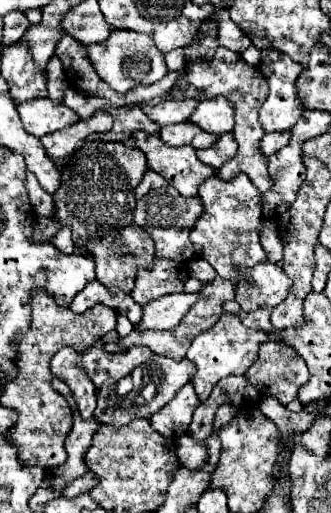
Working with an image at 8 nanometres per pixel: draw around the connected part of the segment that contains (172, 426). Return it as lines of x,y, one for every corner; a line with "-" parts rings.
185,384
177,394
171,404
165,404
163,410
159,410
155,416
151,416
151,426
161,434
167,436
167,440
177,438
177,434
187,434
193,408
197,408
199,400
193,390
193,384

